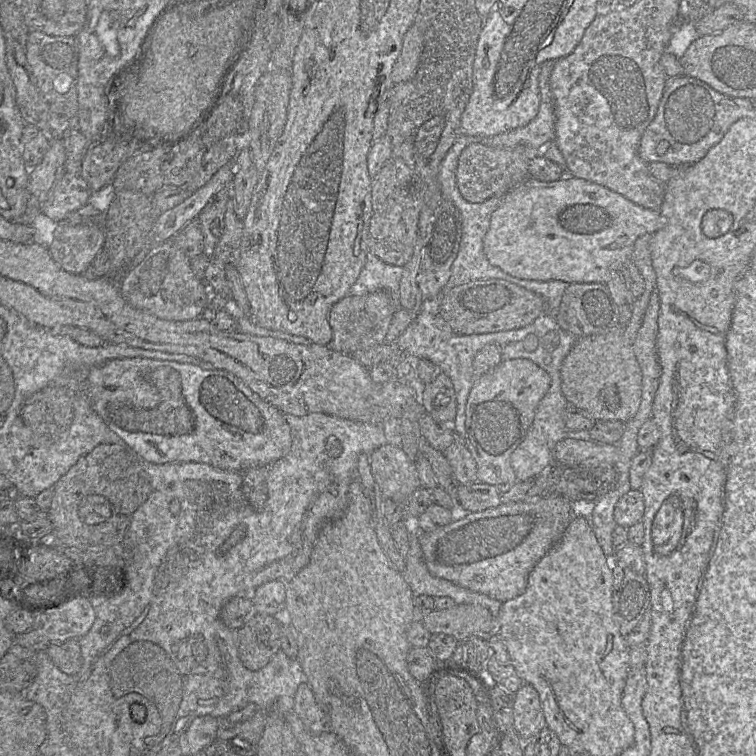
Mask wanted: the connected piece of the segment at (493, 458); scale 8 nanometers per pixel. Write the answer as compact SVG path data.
M524 358L503 360L476 380L466 404L465 443L477 465L477 482L495 486L513 485L519 481L511 466L511 455L526 438L550 383L551 378L545 370Z

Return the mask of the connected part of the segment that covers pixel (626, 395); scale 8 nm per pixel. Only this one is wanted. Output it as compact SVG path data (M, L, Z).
M621 325L606 333L578 337L561 366L561 390L568 405L595 421L628 422L638 412L642 399L642 372Z

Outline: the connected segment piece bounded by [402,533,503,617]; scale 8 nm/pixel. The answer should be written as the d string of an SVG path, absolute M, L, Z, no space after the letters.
M410 533L410 549L405 557L405 569L402 576L410 586L415 597L428 595L434 598L447 596L456 604L475 604L487 608L497 617L502 602L485 594L470 591L449 580L433 576L424 561L419 542L419 533Z

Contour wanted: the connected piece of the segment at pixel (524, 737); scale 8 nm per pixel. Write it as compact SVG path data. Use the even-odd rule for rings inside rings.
M523 684L514 694L512 712L513 730L523 743L546 727L539 694L530 684Z

